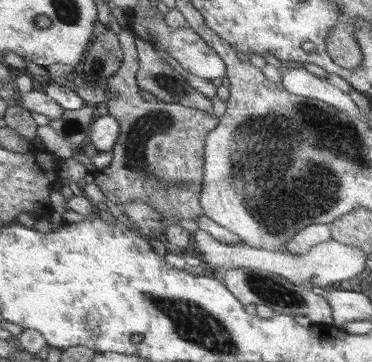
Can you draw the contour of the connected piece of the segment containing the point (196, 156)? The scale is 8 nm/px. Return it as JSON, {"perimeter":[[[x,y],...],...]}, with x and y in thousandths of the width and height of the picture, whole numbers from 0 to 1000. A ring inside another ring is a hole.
{"perimeter":[[[328,80],[317,94],[323,130],[333,135],[328,185],[293,213],[277,232],[290,265],[309,257],[306,276],[288,276],[293,312],[325,334],[325,376],[304,420],[296,461],[261,470],[253,481],[253,506],[272,522],[277,539],[315,566],[355,564],[366,552],[403,558],[425,586],[457,608],[527,605],[546,588],[540,539],[554,483],[554,390],[556,378],[581,354],[591,331],[565,309],[538,307],[532,298],[495,287],[449,285],[425,276],[403,285],[395,265],[382,268],[382,246],[371,243],[363,218],[371,191],[371,124],[360,122],[358,88]]]}

